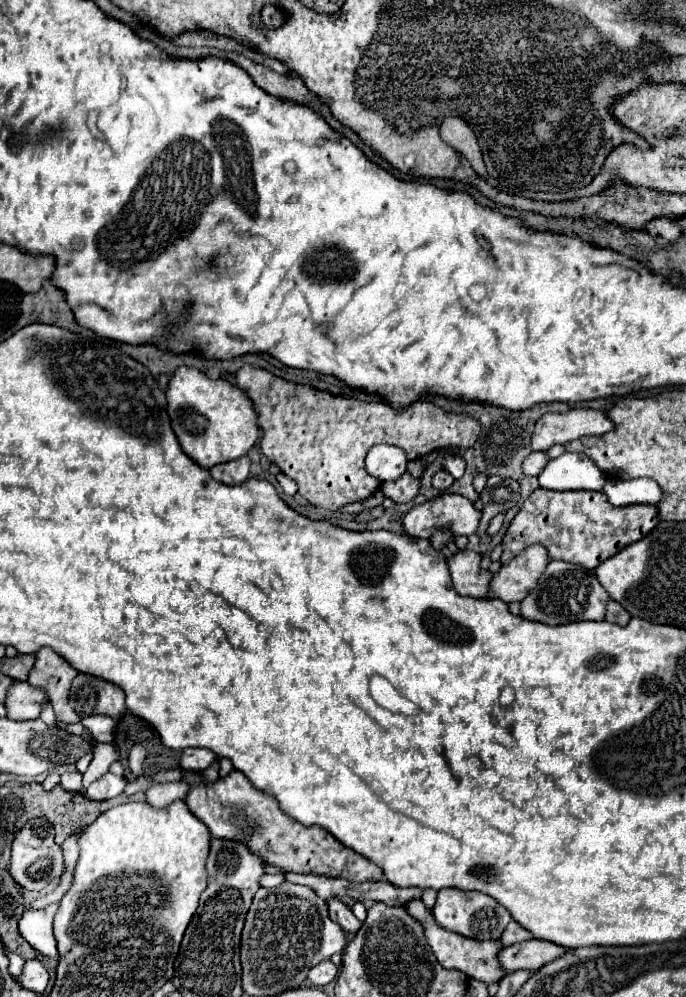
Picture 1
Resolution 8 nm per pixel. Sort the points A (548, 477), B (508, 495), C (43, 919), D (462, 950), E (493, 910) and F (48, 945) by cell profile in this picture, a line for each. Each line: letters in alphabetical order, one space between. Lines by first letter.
A
B
C F
D
E

